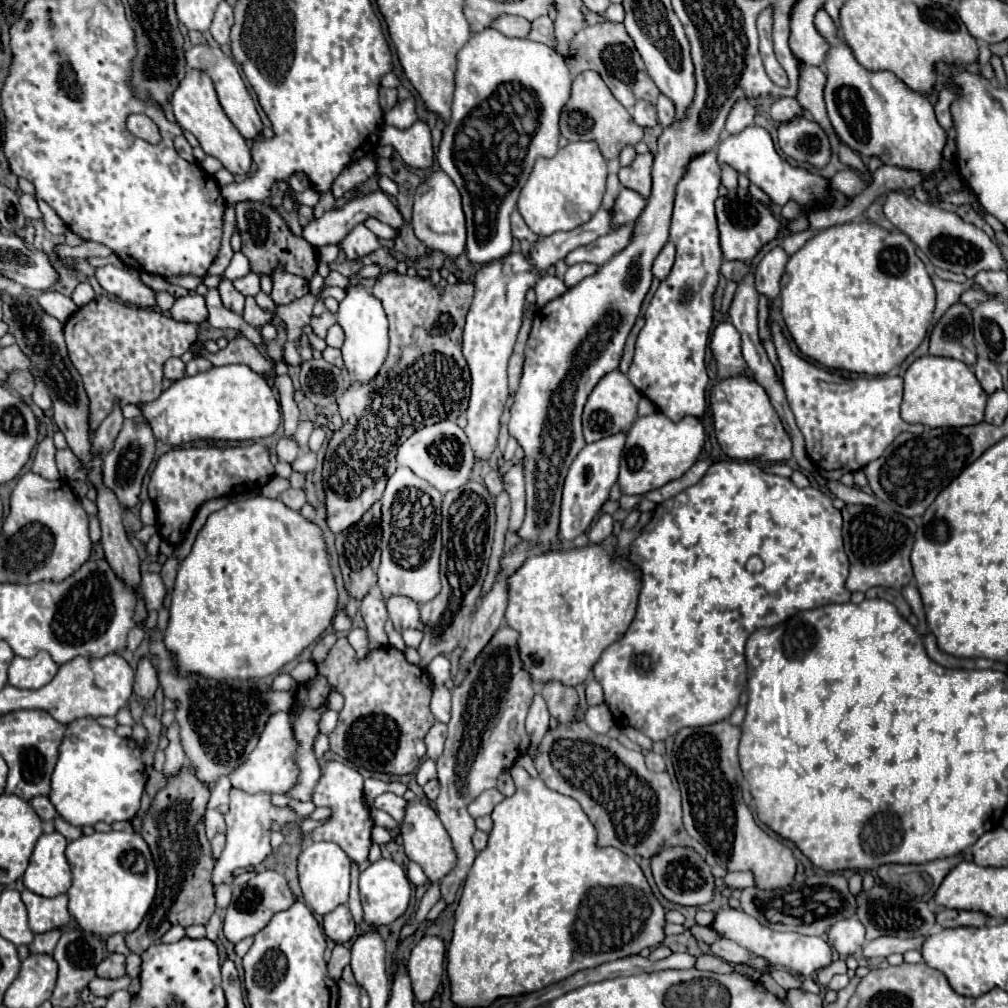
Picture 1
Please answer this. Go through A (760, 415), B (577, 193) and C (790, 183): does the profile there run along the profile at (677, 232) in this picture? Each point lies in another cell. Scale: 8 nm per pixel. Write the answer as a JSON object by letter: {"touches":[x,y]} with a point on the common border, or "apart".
{"A":{"touches":[707,401]},"B":"apart","C":{"touches":[717,158]}}

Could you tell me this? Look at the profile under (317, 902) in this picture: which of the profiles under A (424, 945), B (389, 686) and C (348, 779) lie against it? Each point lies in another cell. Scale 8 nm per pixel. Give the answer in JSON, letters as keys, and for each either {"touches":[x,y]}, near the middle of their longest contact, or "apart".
{"A":"apart","B":"apart","C":{"touches":[335,843]}}

